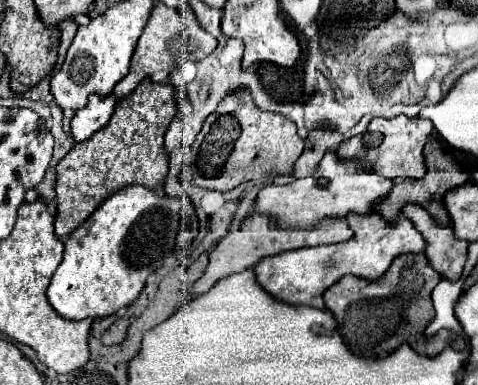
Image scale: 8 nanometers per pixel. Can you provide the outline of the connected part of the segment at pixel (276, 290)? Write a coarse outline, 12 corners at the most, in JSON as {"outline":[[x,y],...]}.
{"outline":[[402,213],[360,219],[344,243],[264,257],[260,287],[282,303],[326,309],[340,277],[374,281],[424,249]]}

